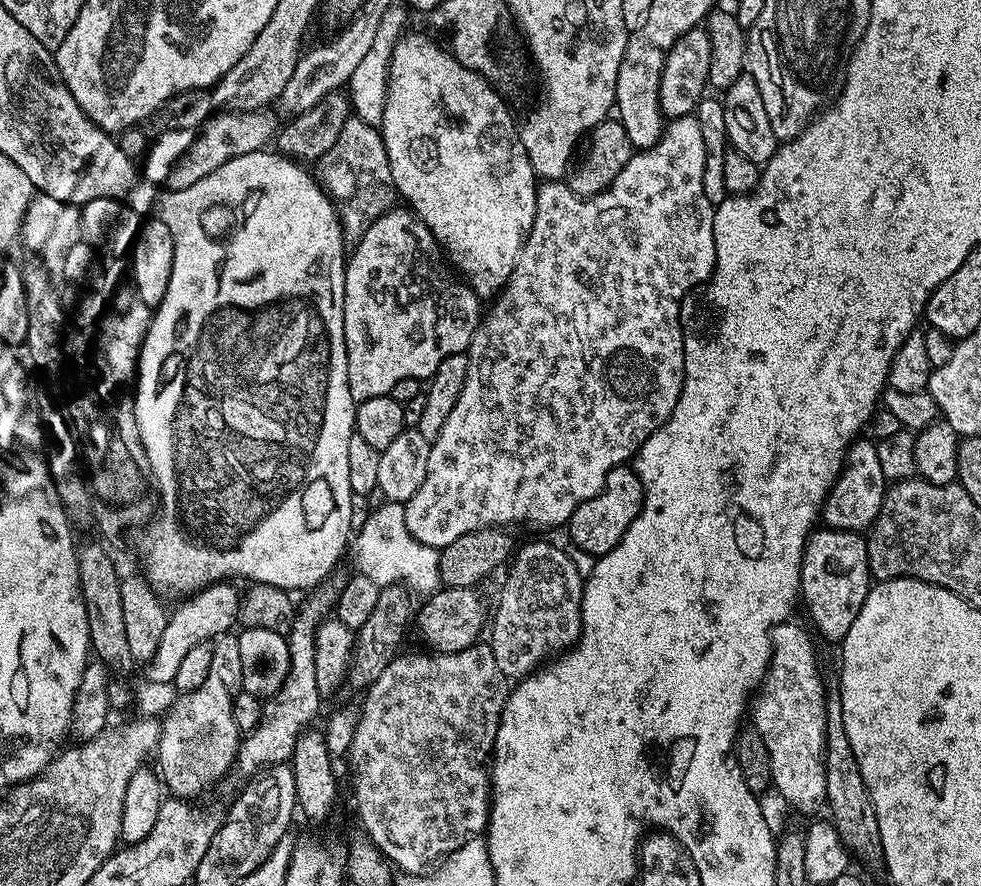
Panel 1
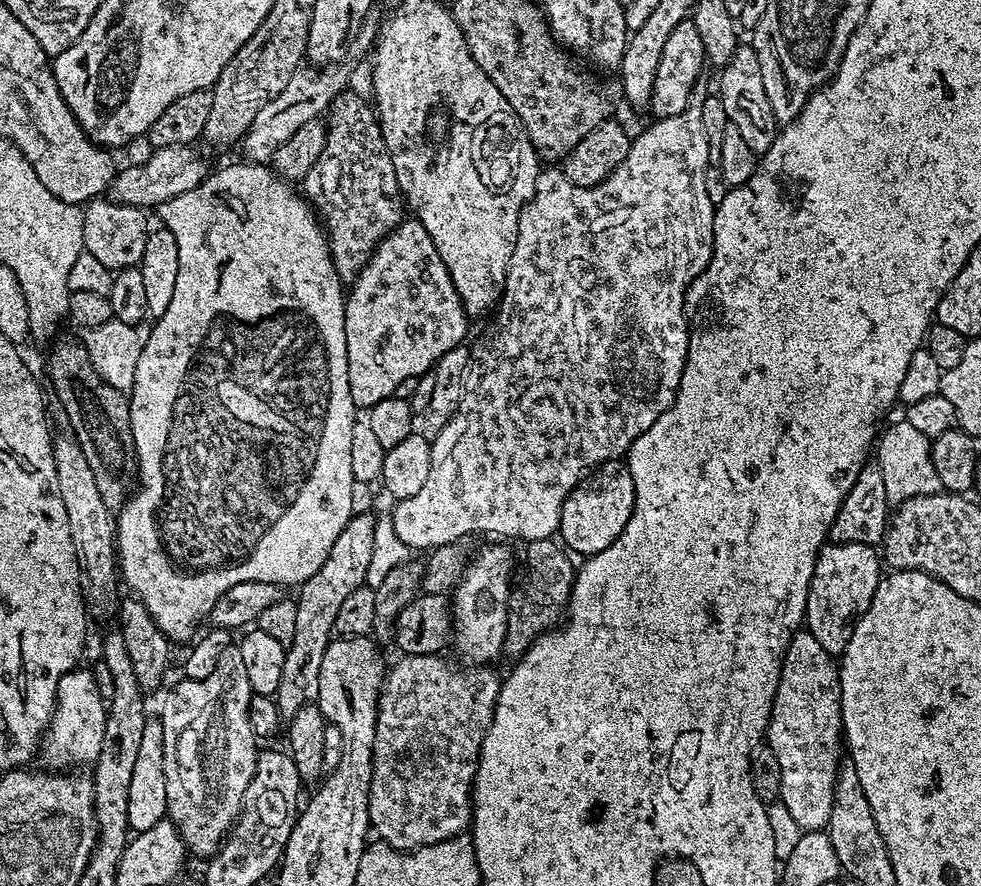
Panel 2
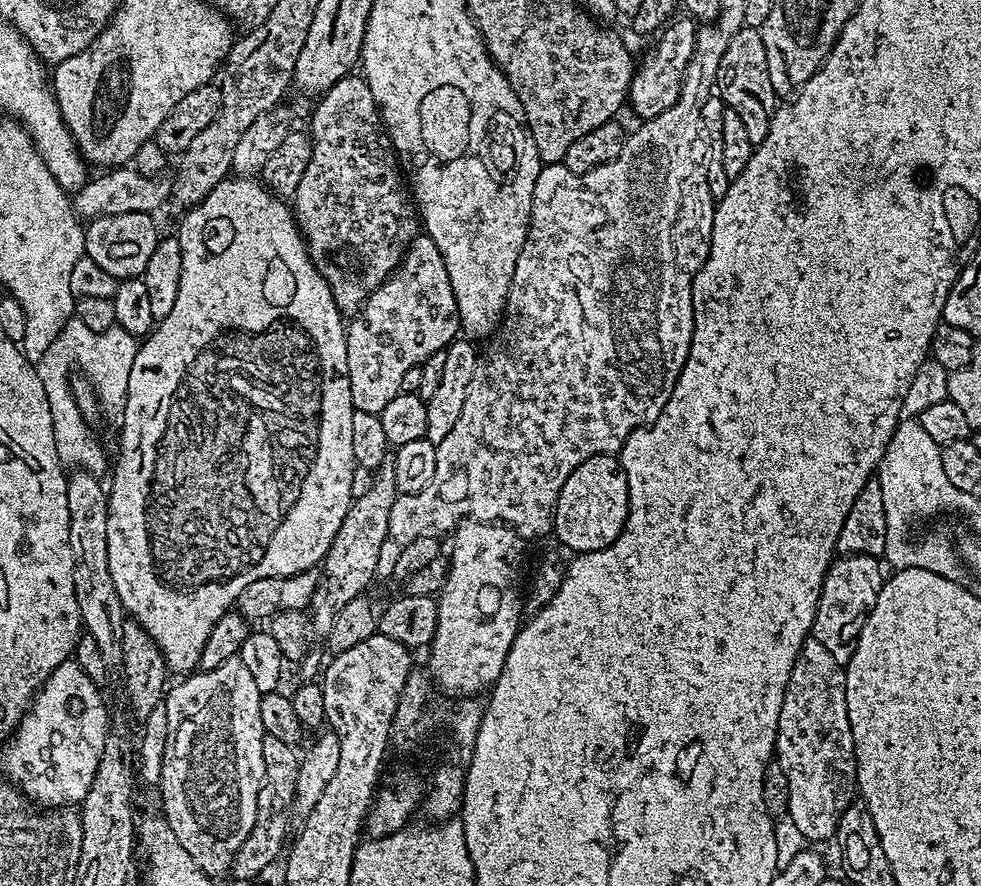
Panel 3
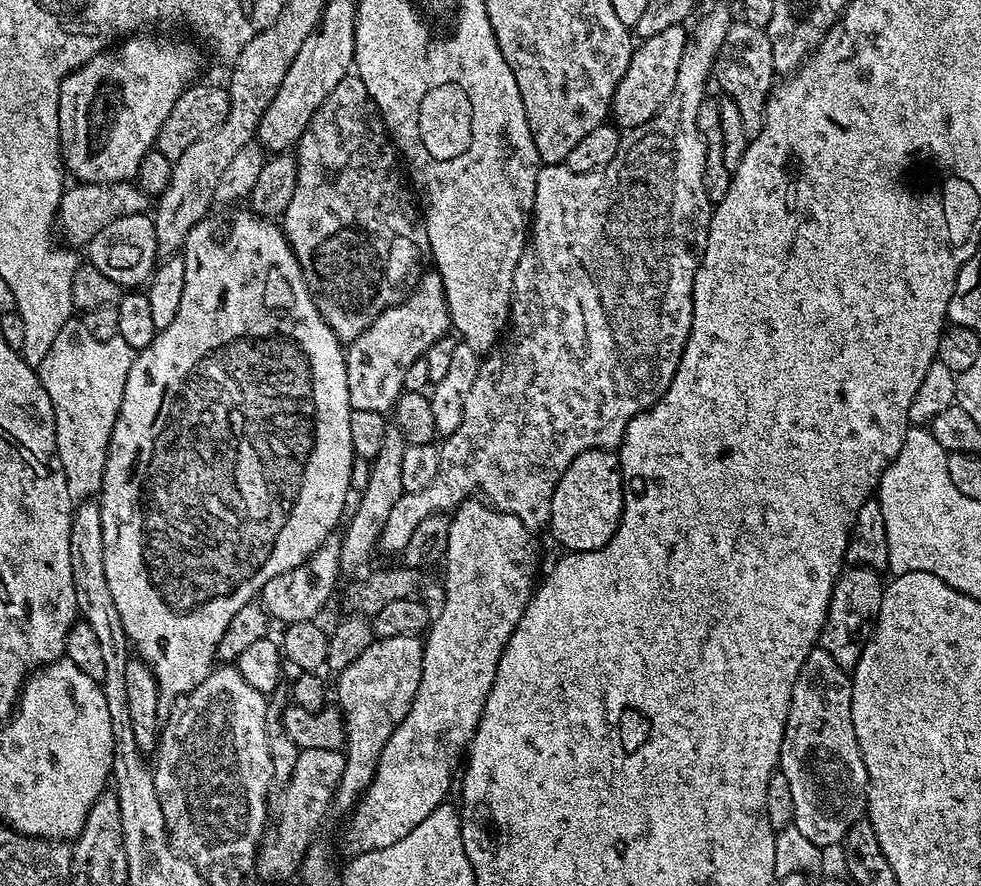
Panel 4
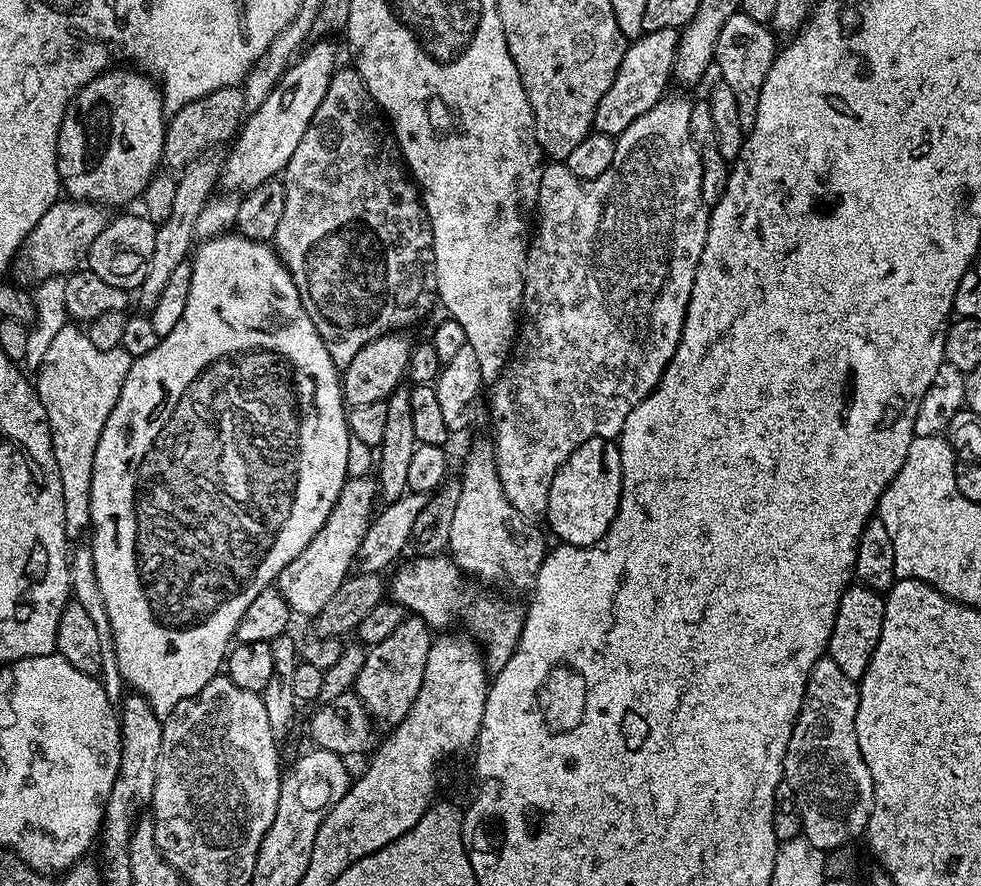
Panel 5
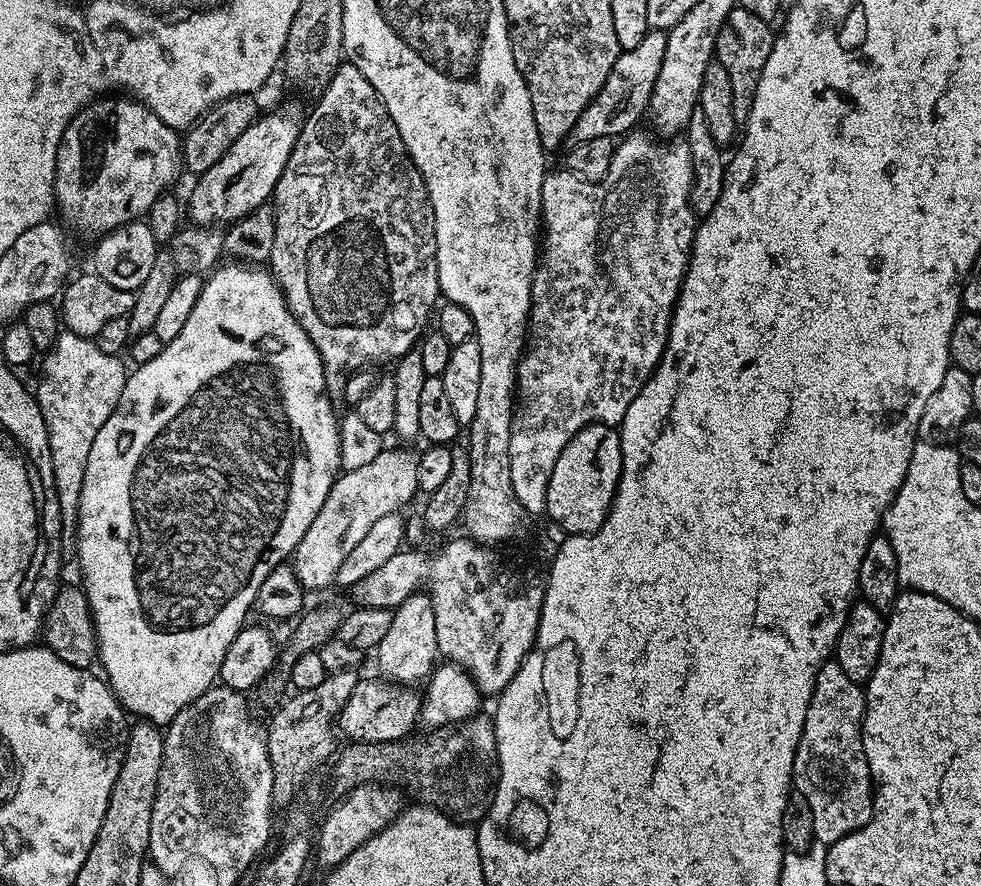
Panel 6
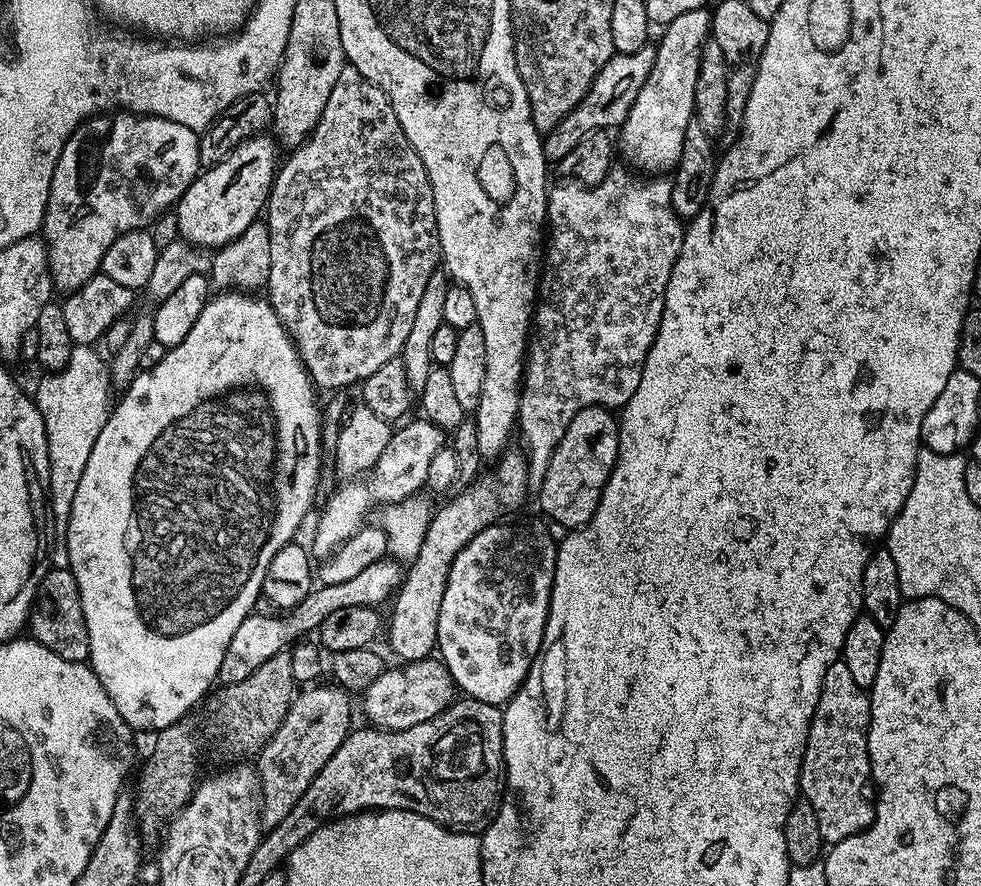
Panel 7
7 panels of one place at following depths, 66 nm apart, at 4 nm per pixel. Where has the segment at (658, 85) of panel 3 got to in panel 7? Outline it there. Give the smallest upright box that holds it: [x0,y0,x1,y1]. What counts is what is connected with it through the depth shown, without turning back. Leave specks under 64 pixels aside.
[543,46,655,165]

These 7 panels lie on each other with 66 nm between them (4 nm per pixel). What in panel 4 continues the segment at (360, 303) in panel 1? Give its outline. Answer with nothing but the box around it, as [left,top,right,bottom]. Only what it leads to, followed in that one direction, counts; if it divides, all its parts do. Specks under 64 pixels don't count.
[344,270,452,413]

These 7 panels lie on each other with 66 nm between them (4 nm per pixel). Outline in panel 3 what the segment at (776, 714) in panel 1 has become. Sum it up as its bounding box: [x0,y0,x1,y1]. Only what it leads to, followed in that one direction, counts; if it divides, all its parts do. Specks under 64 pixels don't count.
[774,638,858,842]

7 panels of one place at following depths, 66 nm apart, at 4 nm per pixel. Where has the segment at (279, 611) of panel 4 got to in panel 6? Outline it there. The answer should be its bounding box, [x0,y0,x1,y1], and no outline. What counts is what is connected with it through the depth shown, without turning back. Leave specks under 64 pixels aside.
[294,447,418,590]

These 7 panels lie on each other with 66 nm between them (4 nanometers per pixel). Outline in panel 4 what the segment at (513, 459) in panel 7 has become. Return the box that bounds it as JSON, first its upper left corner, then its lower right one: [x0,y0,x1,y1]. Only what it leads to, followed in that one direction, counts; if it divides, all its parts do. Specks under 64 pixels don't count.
[334,635,424,810]

